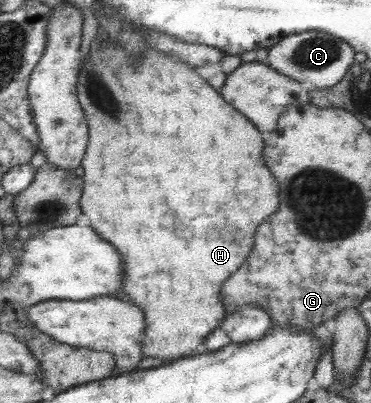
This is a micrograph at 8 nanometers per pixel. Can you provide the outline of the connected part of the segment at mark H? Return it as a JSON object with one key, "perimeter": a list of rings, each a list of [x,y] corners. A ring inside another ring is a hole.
{"perimeter":[[[105,40],[98,50],[89,52],[88,59],[79,75],[78,96],[81,105],[85,108],[85,115],[88,116],[89,129],[91,129],[88,150],[82,163],[85,171],[81,199],[83,213],[90,220],[91,227],[96,229],[101,237],[109,240],[109,243],[112,243],[122,255],[126,271],[126,283],[122,291],[129,296],[131,303],[141,307],[148,323],[144,341],[145,357],[169,361],[189,358],[196,352],[202,351],[207,335],[211,335],[217,329],[219,322],[226,319],[225,303],[223,299],[220,299],[222,287],[235,272],[243,269],[256,244],[257,227],[279,209],[281,189],[269,166],[265,165],[264,134],[255,124],[252,124],[251,120],[233,107],[233,104],[225,100],[219,91],[215,91],[191,65],[173,61],[169,59],[169,55],[159,53],[157,49],[147,51],[139,63],[137,61],[131,63],[127,51]]]}

